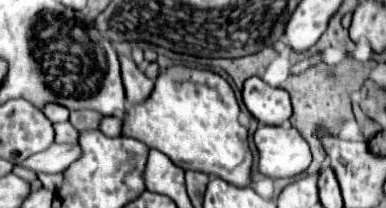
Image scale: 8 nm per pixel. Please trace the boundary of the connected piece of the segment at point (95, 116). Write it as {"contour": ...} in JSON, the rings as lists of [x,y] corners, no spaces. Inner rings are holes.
{"contour":[[[70,111],[70,123],[78,127],[78,131],[86,131],[86,129],[98,129],[100,123],[100,113],[96,111]]]}

